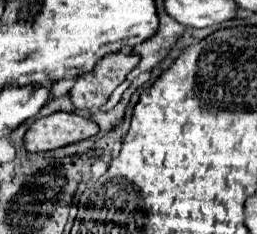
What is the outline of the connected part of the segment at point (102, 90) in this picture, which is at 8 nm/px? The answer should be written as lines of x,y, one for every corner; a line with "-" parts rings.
107,54
95,64
95,70
77,78
71,90
71,102
75,108
95,110
107,102
111,92
127,78
127,74
139,64
137,54

